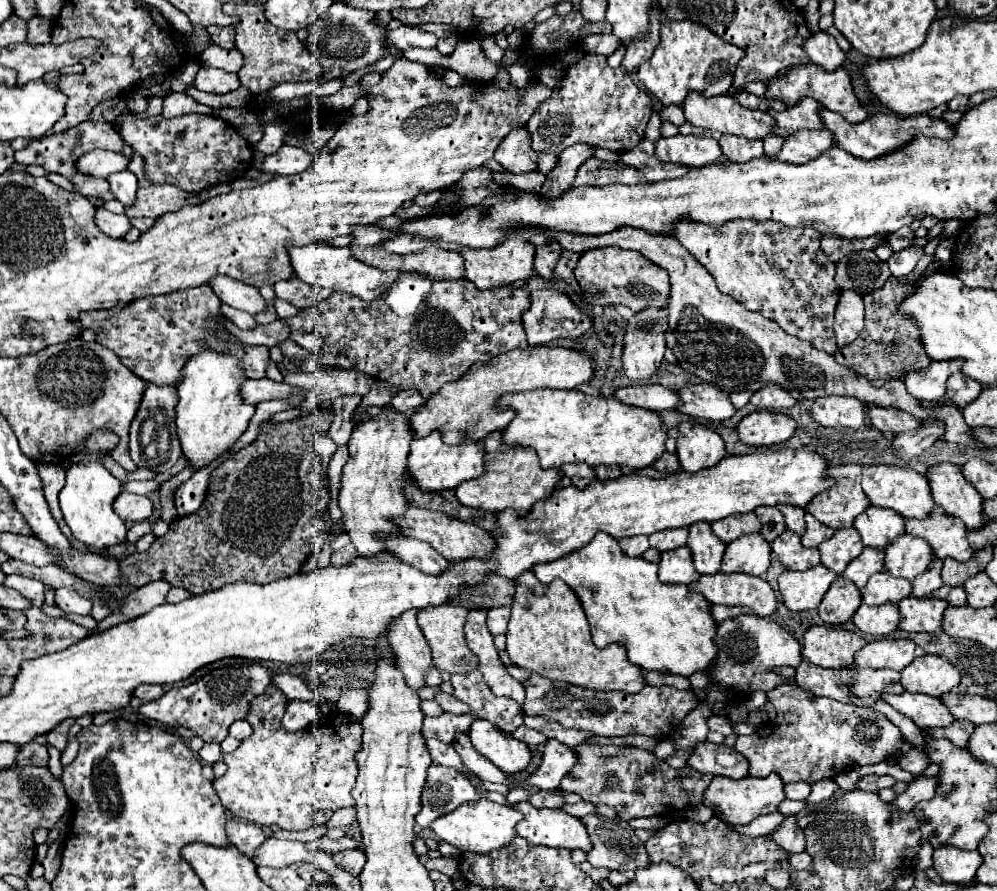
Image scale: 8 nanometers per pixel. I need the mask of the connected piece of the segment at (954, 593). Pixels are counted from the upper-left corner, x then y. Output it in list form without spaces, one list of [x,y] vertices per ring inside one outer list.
[[[944,586],[944,588],[946,588],[944,600],[950,606],[964,606],[966,604],[966,592],[962,586]]]

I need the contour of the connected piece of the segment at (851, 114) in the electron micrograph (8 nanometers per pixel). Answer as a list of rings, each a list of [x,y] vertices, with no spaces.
[[[802,64],[802,66],[792,66],[788,70],[788,74],[772,80],[766,84],[766,98],[774,98],[774,100],[780,100],[784,102],[786,106],[792,106],[796,104],[800,98],[804,96],[810,96],[814,98],[820,106],[832,110],[832,112],[838,112],[840,116],[844,116],[848,122],[856,124],[864,118],[868,118],[868,112],[860,106],[858,98],[854,96],[852,92],[852,84],[850,84],[850,76],[844,68],[838,68],[834,72],[824,72],[820,66],[816,64]]]

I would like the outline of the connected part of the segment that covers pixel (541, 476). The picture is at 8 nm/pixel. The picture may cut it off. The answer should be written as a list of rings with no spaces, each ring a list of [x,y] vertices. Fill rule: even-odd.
[[[492,432],[484,438],[484,474],[474,480],[466,480],[456,488],[456,498],[460,504],[470,508],[484,508],[500,512],[504,508],[514,508],[522,518],[526,516],[536,500],[550,496],[552,488],[560,480],[560,470],[542,470],[536,452],[522,446],[506,446],[502,442],[502,432]]]

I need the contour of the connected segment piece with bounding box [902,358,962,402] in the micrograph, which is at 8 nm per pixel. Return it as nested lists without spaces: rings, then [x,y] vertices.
[[[940,360],[940,362],[930,362],[928,368],[922,370],[912,370],[908,376],[902,378],[906,390],[910,396],[926,402],[936,402],[944,396],[944,386],[950,374],[958,372],[962,368],[962,360]]]

